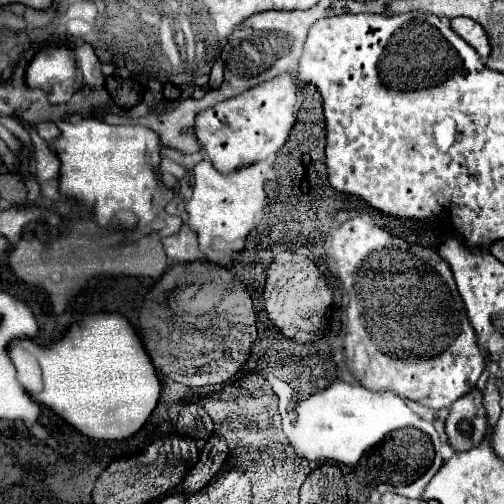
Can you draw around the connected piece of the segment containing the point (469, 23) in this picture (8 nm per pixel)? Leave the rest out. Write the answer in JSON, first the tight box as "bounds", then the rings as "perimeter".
{"bounds":[450,18,490,60],"perimeter":[[[452,18],[450,20],[450,28],[462,38],[466,40],[480,56],[482,60],[488,58],[490,54],[490,44],[488,44],[488,36],[482,30],[482,26],[478,26],[478,22],[470,20],[470,18]]]}

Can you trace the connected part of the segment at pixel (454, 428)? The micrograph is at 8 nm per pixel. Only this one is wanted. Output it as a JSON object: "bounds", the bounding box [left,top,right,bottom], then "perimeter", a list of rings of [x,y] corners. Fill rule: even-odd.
{"bounds":[446,388,488,452],"perimeter":[[[474,388],[450,406],[450,416],[446,420],[446,434],[450,446],[458,452],[476,448],[484,440],[486,422],[488,416],[482,404],[482,392]]]}

